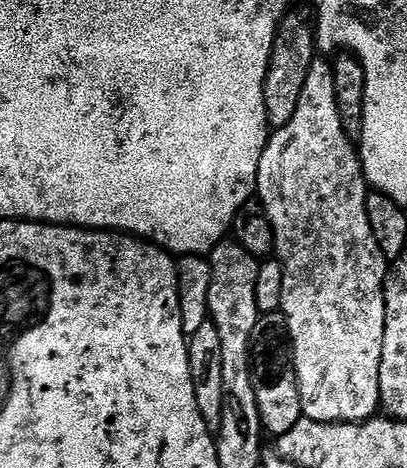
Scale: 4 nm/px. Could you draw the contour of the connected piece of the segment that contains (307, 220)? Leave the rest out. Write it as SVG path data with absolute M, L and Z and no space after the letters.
M315 59L308 70L308 79L304 82L304 91L300 93L300 106L296 106L296 114L292 114L292 122L288 126L273 129L269 133L266 149L260 158L258 171L257 199L266 212L268 222L272 222L274 231L274 252L277 259L282 261L284 270L284 290L282 291L281 313L286 318L286 331L294 350L294 369L300 390L302 415L305 419L329 424L361 424L369 420L379 411L382 403L380 394L380 358L384 346L384 330L386 329L386 278L388 275L388 261L380 250L378 239L372 234L372 226L368 222L366 198L368 195L368 181L362 171L359 149L355 141L344 130L344 122L340 122L340 110L336 106L336 82L334 70L325 59Z

